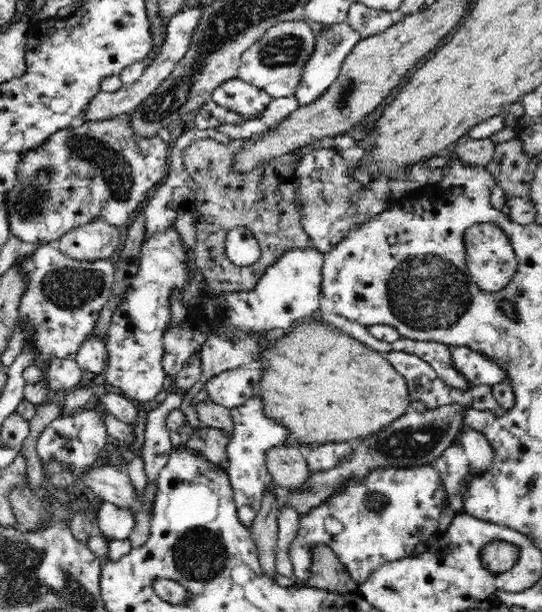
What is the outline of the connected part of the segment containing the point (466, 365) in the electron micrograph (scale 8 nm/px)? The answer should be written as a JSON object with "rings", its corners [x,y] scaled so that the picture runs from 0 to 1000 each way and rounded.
{"rings":[[[841,565],[832,572],[832,587],[865,626],[878,631],[908,631],[937,619],[939,611],[930,596],[906,588],[893,575],[873,569]]]}

